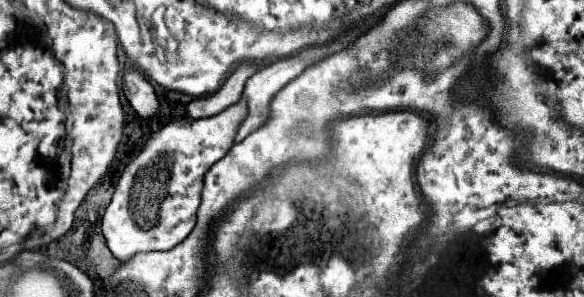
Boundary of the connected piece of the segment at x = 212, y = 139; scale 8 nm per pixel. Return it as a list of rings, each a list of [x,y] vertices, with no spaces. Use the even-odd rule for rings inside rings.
[[[241,99],[239,103],[227,107],[225,111],[213,117],[173,119],[165,123],[159,131],[149,135],[145,147],[123,169],[113,199],[103,215],[103,235],[107,239],[107,247],[119,261],[125,263],[139,251],[167,251],[179,245],[191,233],[197,219],[197,207],[201,203],[203,175],[215,161],[219,161],[233,147],[239,123],[243,123],[245,117],[247,117],[247,103],[245,99]]]

